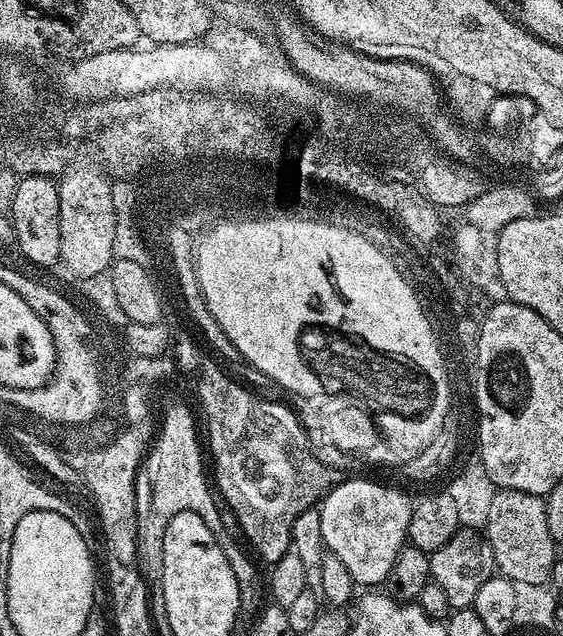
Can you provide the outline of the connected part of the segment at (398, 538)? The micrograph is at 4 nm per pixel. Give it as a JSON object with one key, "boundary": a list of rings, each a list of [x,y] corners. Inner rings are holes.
{"boundary":[[[347,480],[337,484],[319,505],[324,547],[327,551],[338,554],[338,559],[350,569],[350,578],[354,578],[356,585],[380,586],[387,581],[398,554],[406,547],[414,504],[396,488],[387,488],[372,480]]]}

